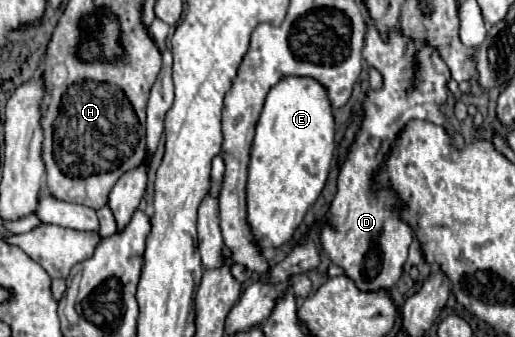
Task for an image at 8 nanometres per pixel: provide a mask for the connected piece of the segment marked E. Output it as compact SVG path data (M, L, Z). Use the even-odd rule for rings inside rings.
M299 76L273 86L257 122L247 180L247 224L261 250L291 242L325 186L333 150L335 122L325 88L313 78Z

